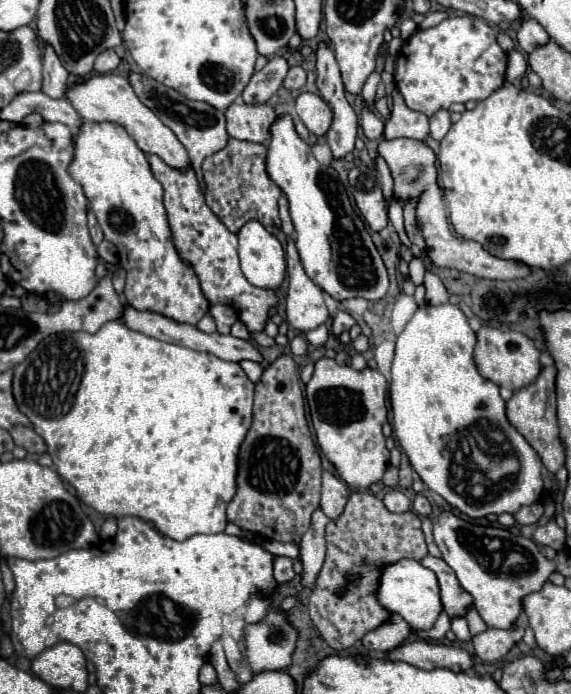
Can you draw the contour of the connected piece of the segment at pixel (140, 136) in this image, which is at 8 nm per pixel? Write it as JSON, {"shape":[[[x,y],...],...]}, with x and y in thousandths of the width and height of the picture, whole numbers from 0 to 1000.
{"shape":[[[196,104],[193,107],[161,107],[151,115],[119,124],[116,141],[133,156],[133,161],[140,164],[140,170],[147,176],[203,176],[238,202],[242,213],[252,222],[273,222],[301,242],[329,239],[333,228],[329,228],[329,219],[322,216],[322,210],[315,207],[315,202],[301,193],[301,187],[294,187],[294,182],[287,182],[273,170],[273,164],[266,164],[266,159],[259,159],[242,144],[228,118],[217,110],[196,107]]]}

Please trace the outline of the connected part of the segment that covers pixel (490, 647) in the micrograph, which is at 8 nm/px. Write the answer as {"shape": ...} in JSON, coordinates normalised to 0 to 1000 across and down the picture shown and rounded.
{"shape":[[[918,902],[893,905],[893,908],[872,908],[872,905],[855,905],[851,911],[841,911],[827,919],[830,939],[851,954],[869,954],[890,942],[897,928],[914,922]]]}

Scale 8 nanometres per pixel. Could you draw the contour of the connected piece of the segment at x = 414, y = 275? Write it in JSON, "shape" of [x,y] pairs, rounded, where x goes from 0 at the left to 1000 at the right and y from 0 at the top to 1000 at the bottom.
{"shape":[[[725,369],[715,383],[718,383],[718,401],[722,401],[722,406],[725,406],[725,409],[739,409],[743,392],[746,392],[746,383],[743,383],[739,372],[736,372],[736,369]]]}

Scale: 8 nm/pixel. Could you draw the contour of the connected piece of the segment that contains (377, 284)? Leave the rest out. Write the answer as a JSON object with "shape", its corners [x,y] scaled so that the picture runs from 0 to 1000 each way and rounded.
{"shape":[[[508,164],[487,167],[473,182],[466,248],[508,291],[518,357],[539,401],[592,435],[623,427],[665,432],[680,418],[680,395],[641,323],[620,305],[588,245],[560,236],[546,213],[518,193]]]}

